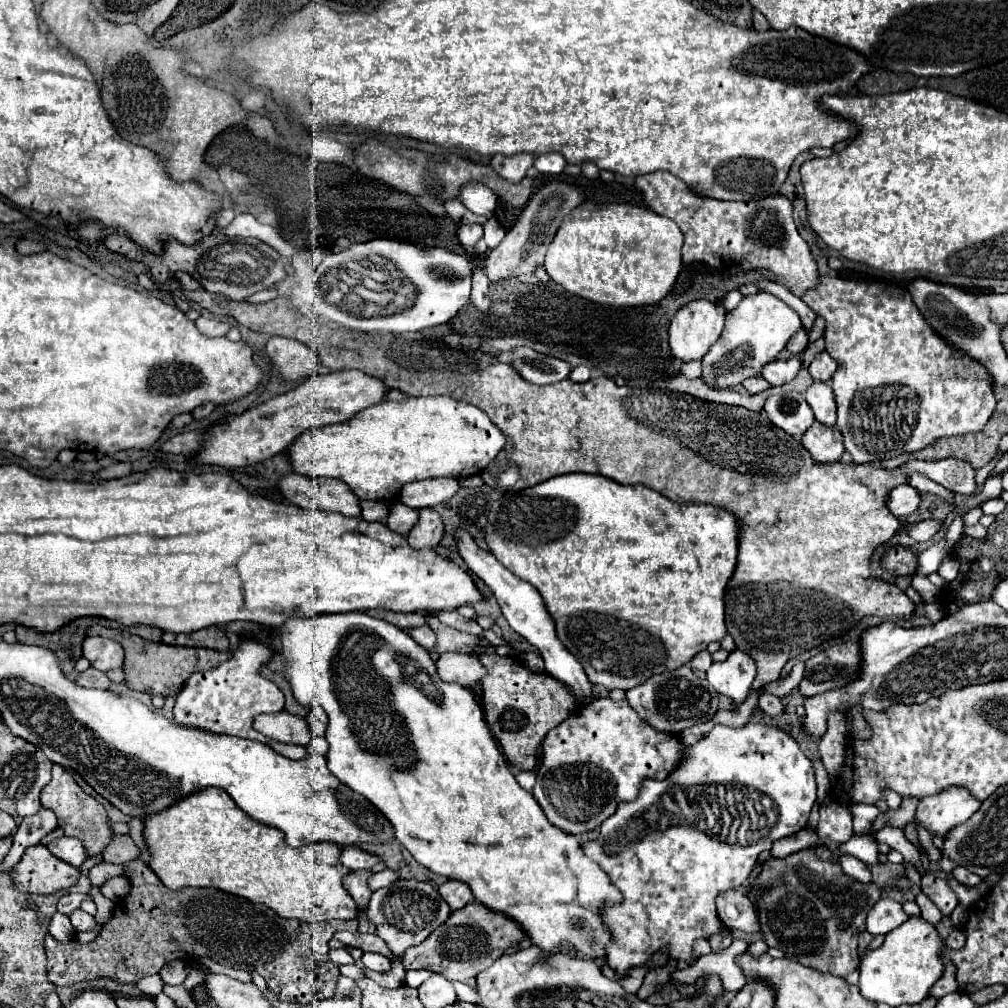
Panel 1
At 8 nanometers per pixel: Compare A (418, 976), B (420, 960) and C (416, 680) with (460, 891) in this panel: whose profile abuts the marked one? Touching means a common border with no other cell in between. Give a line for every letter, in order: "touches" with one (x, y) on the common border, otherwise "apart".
A: apart
B: touches (464, 905)
C: touches (466, 886)

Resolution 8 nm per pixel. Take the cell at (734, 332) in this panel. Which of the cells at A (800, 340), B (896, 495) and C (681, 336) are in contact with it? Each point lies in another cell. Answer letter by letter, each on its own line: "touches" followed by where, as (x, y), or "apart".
A: touches (790, 337)
B: apart
C: touches (718, 339)

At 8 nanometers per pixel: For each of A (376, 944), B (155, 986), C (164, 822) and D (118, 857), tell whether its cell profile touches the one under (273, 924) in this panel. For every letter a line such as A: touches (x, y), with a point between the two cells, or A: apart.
A: touches (344, 930)
B: touches (147, 975)
C: touches (245, 899)
D: touches (130, 861)

